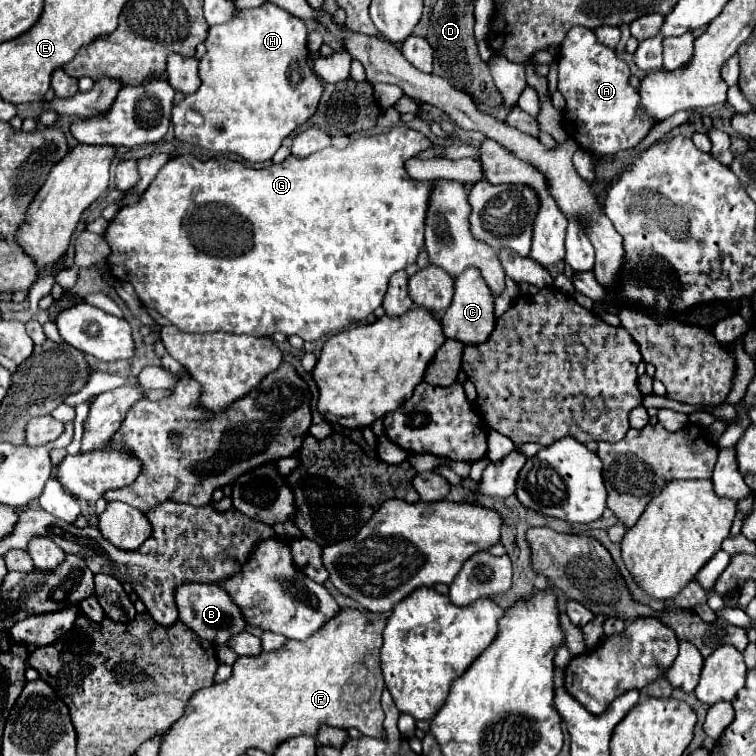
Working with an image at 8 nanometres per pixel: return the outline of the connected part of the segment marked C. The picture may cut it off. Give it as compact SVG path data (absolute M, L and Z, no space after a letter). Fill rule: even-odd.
M467 268L463 274L455 278L455 296L451 306L441 316L441 326L445 338L461 340L465 346L469 344L481 344L489 338L489 334L495 328L495 316L493 316L493 294L489 292L489 286L481 278L477 268Z

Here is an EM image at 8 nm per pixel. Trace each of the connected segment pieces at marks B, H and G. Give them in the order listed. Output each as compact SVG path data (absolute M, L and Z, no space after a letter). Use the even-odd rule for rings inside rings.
M219 584L179 586L175 600L179 606L179 620L183 624L187 624L197 636L201 636L203 640L209 640L217 646L227 644L235 634L239 634L247 628L241 608L237 608L237 604L233 604L233 598L229 596L229 592L225 592L225 588L221 588Z
M265 2L259 8L237 10L233 20L209 28L205 46L207 52L199 62L199 90L185 96L183 102L173 108L171 120L175 124L175 138L213 152L235 152L249 162L271 160L281 142L315 114L323 92L319 76L307 62L309 50L305 22L291 16L283 8ZM191 112L201 116L201 124L189 122Z
M397 124L387 134L383 132L367 138L357 138L343 150L329 146L307 158L287 156L281 164L269 164L269 166L245 166L225 156L223 160L207 160L207 162L191 154L173 156L159 170L157 178L149 184L149 188L141 196L141 202L135 206L123 206L111 220L107 228L107 242L113 248L113 254L109 256L109 268L115 278L135 286L135 292L141 298L143 306L157 310L163 318L167 318L173 326L177 326L183 332L203 334L203 332L223 330L229 334L249 334L249 336L271 336L275 332L281 332L285 336L297 334L305 342L315 342L327 334L341 332L365 320L369 314L373 314L373 310L379 308L383 302L391 274L413 264L419 252L423 250L425 208L429 208L429 192L433 190L433 182L411 180L403 164L407 158L417 156L419 152L431 146L433 144L429 142L429 138L423 136L421 132L415 132L405 124Z

